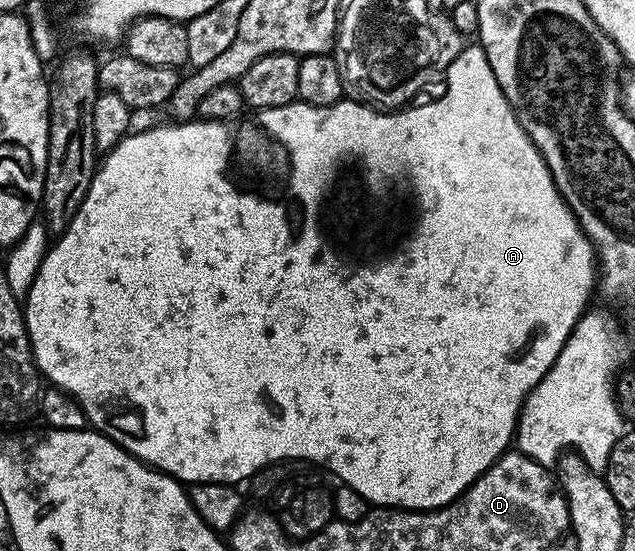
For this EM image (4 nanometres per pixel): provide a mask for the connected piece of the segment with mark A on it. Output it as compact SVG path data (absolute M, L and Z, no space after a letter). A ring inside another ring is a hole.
M473 45L466 51L458 50L453 56L453 63L447 68L447 75L449 84L438 99L421 103L418 107L409 107L406 111L393 111L390 115L385 112L388 110L366 105L364 102L352 103L349 97L342 98L340 103L330 107L316 107L310 103L294 101L279 109L250 114L250 119L238 118L236 122L216 123L206 119L168 121L162 127L149 127L146 131L134 130L118 141L110 151L104 152L103 158L98 162L97 170L93 172L91 189L87 189L87 197L83 197L79 213L75 213L71 225L67 225L67 229L60 232L52 246L46 250L45 259L39 265L39 273L35 273L35 281L23 300L33 359L37 362L37 370L41 372L44 382L67 392L83 409L86 424L92 430L101 432L141 462L172 475L185 485L241 485L259 469L268 467L271 463L290 461L289 459L310 459L311 462L334 471L344 486L355 489L355 493L359 493L377 509L435 511L459 498L499 456L510 450L517 430L517 418L521 416L525 398L532 393L535 385L539 385L551 365L555 365L555 357L559 357L573 326L581 320L590 306L589 298L595 295L599 264L592 243L558 193L539 149L535 149L531 137L527 137L523 125L519 125L507 97L503 97L503 89L499 89L499 81L495 81L495 73L491 73L491 65L485 59L485 50L480 45Z

